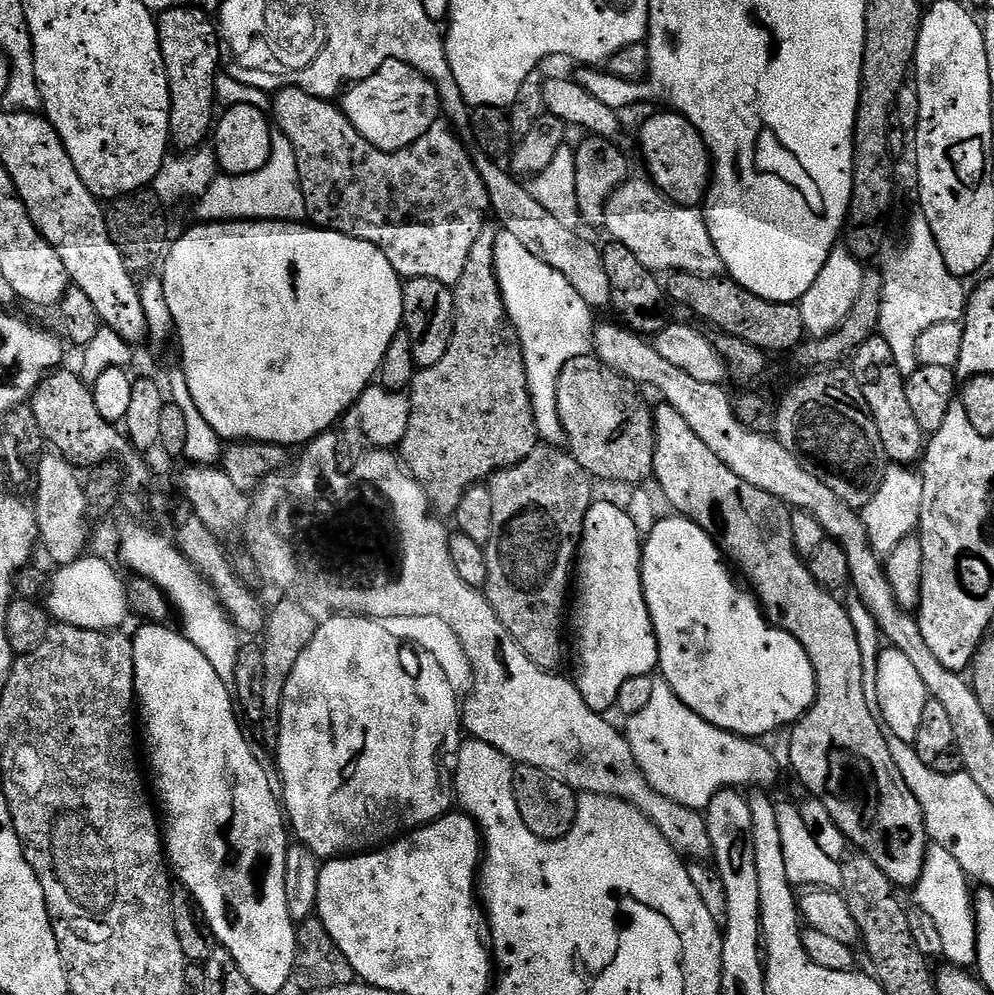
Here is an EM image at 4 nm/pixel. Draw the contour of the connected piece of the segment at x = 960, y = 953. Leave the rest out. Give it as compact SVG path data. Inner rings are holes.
M933 843L924 859L922 878L915 889L920 892L919 911L930 917L942 938L942 956L949 965L971 969L976 962L976 914L974 900L968 896L969 881L962 878L962 871L957 859Z

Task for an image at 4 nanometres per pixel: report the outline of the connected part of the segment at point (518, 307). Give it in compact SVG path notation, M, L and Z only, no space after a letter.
M497 231L494 267L508 321L516 329L524 355L537 437L549 445L559 445L564 440L564 427L558 418L558 378L566 362L592 352L593 309L588 307L582 294L578 294L578 290L558 274L558 270L534 258L534 254L514 238L514 234Z

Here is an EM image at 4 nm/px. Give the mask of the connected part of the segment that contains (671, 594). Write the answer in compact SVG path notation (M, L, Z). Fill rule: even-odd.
M673 514L664 520L657 520L653 529L646 535L642 545L641 584L644 587L646 606L649 608L653 630L656 631L658 650L660 651L658 672L662 679L672 687L674 694L678 694L678 698L682 702L686 702L686 706L690 706L690 710L694 710L694 714L698 714L703 720L718 726L722 730L732 732L735 736L764 738L760 736L768 736L771 732L778 731L779 728L786 727L785 729L787 729L801 720L808 713L808 708L814 699L814 685L816 683L814 666L810 662L804 647L789 632L770 623L755 595L751 591L745 590L743 587L740 589L736 585L737 577L734 575L733 569L726 563L724 553L720 551L716 541L709 536L708 532L699 528L696 523L688 520L685 516Z

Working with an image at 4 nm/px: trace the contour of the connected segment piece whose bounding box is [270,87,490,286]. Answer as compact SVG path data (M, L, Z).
M295 87L283 88L271 99L271 119L279 135L281 132L288 139L285 140L287 147L292 148L296 155L308 220L315 227L378 246L378 250L386 254L390 266L394 266L404 280L434 278L434 282L455 286L458 278L462 278L466 258L470 258L478 234L482 234L490 205L476 161L471 155L468 157L463 142L455 136L453 125L437 122L422 134L422 138L418 138L418 142L397 152L383 152L370 146L370 142L354 130L343 107L336 105L335 108L332 100L314 98L306 94L306 90Z

